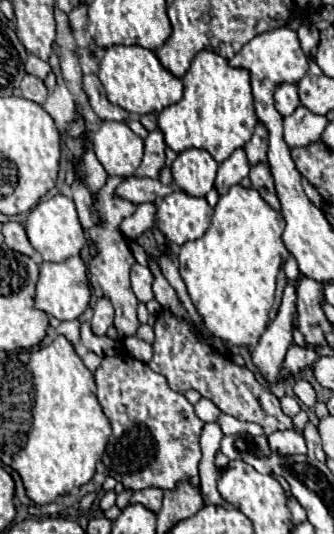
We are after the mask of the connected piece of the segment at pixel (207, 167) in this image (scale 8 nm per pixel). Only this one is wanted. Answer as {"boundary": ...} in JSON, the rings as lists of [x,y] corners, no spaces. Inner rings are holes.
{"boundary":[[[191,148],[177,156],[171,166],[171,172],[173,182],[179,190],[203,198],[213,188],[217,162],[211,158],[209,152]]]}

